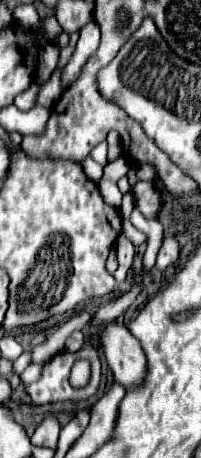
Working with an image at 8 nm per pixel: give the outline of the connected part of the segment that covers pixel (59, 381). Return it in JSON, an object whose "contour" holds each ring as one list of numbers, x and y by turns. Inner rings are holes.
{"contour":[[87,345,75,353,59,353,47,363,47,371,37,383,27,385,27,393,33,399,33,403,55,403,55,401,81,401,97,393,101,381,101,361,97,355,97,349,93,345],[87,359,91,363,91,379,85,387,75,389,69,383,69,373,75,361]]}

